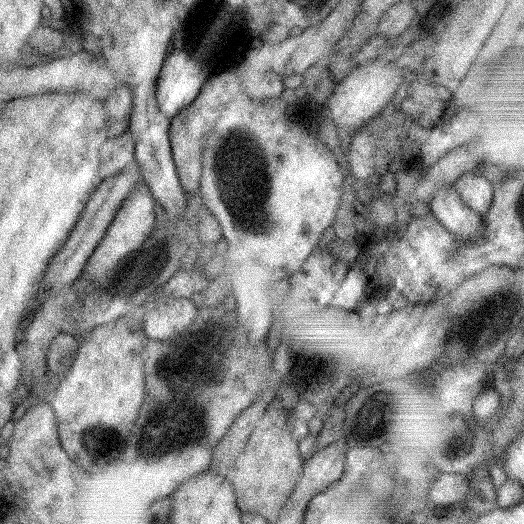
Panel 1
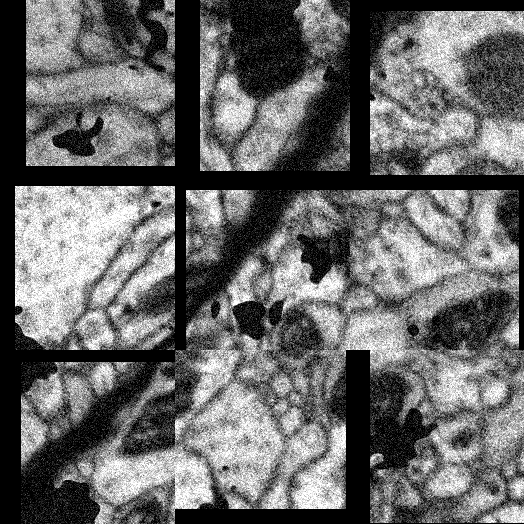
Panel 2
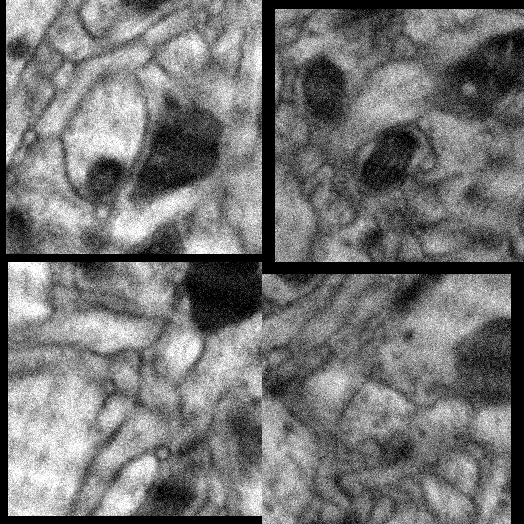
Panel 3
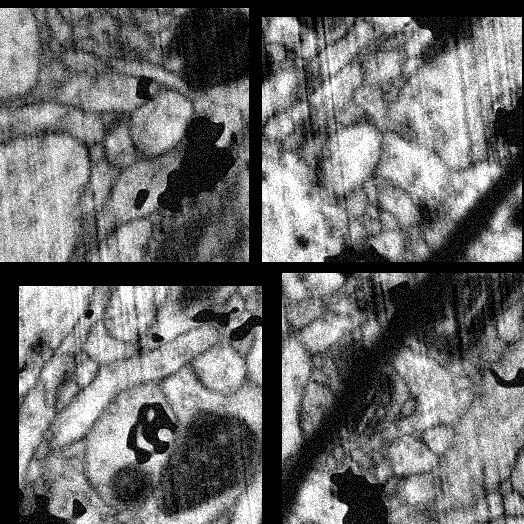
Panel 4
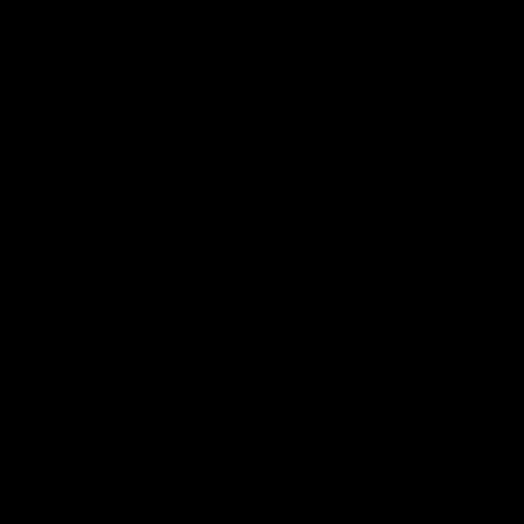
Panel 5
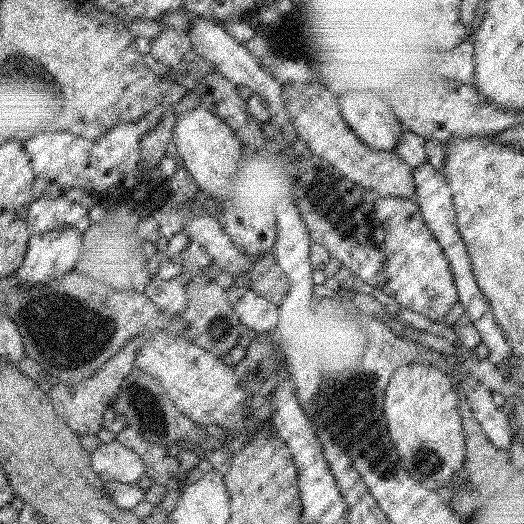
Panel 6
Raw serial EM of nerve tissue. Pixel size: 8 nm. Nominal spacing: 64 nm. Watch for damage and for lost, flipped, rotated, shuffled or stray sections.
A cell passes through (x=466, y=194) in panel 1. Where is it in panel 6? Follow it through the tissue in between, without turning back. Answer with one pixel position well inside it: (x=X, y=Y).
(x=44, y=217)

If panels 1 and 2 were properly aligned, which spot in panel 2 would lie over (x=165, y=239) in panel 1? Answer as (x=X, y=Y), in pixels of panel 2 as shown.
(x=198, y=270)

